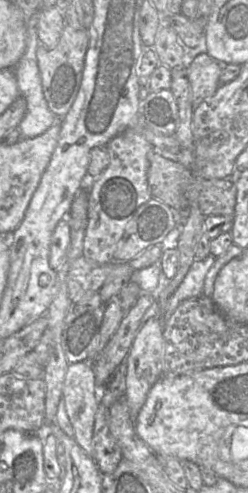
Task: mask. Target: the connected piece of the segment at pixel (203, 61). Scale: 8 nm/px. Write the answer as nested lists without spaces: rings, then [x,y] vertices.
[[[207,52],[194,57],[188,66],[191,102],[195,109],[202,101],[211,97],[220,86],[223,65]]]

